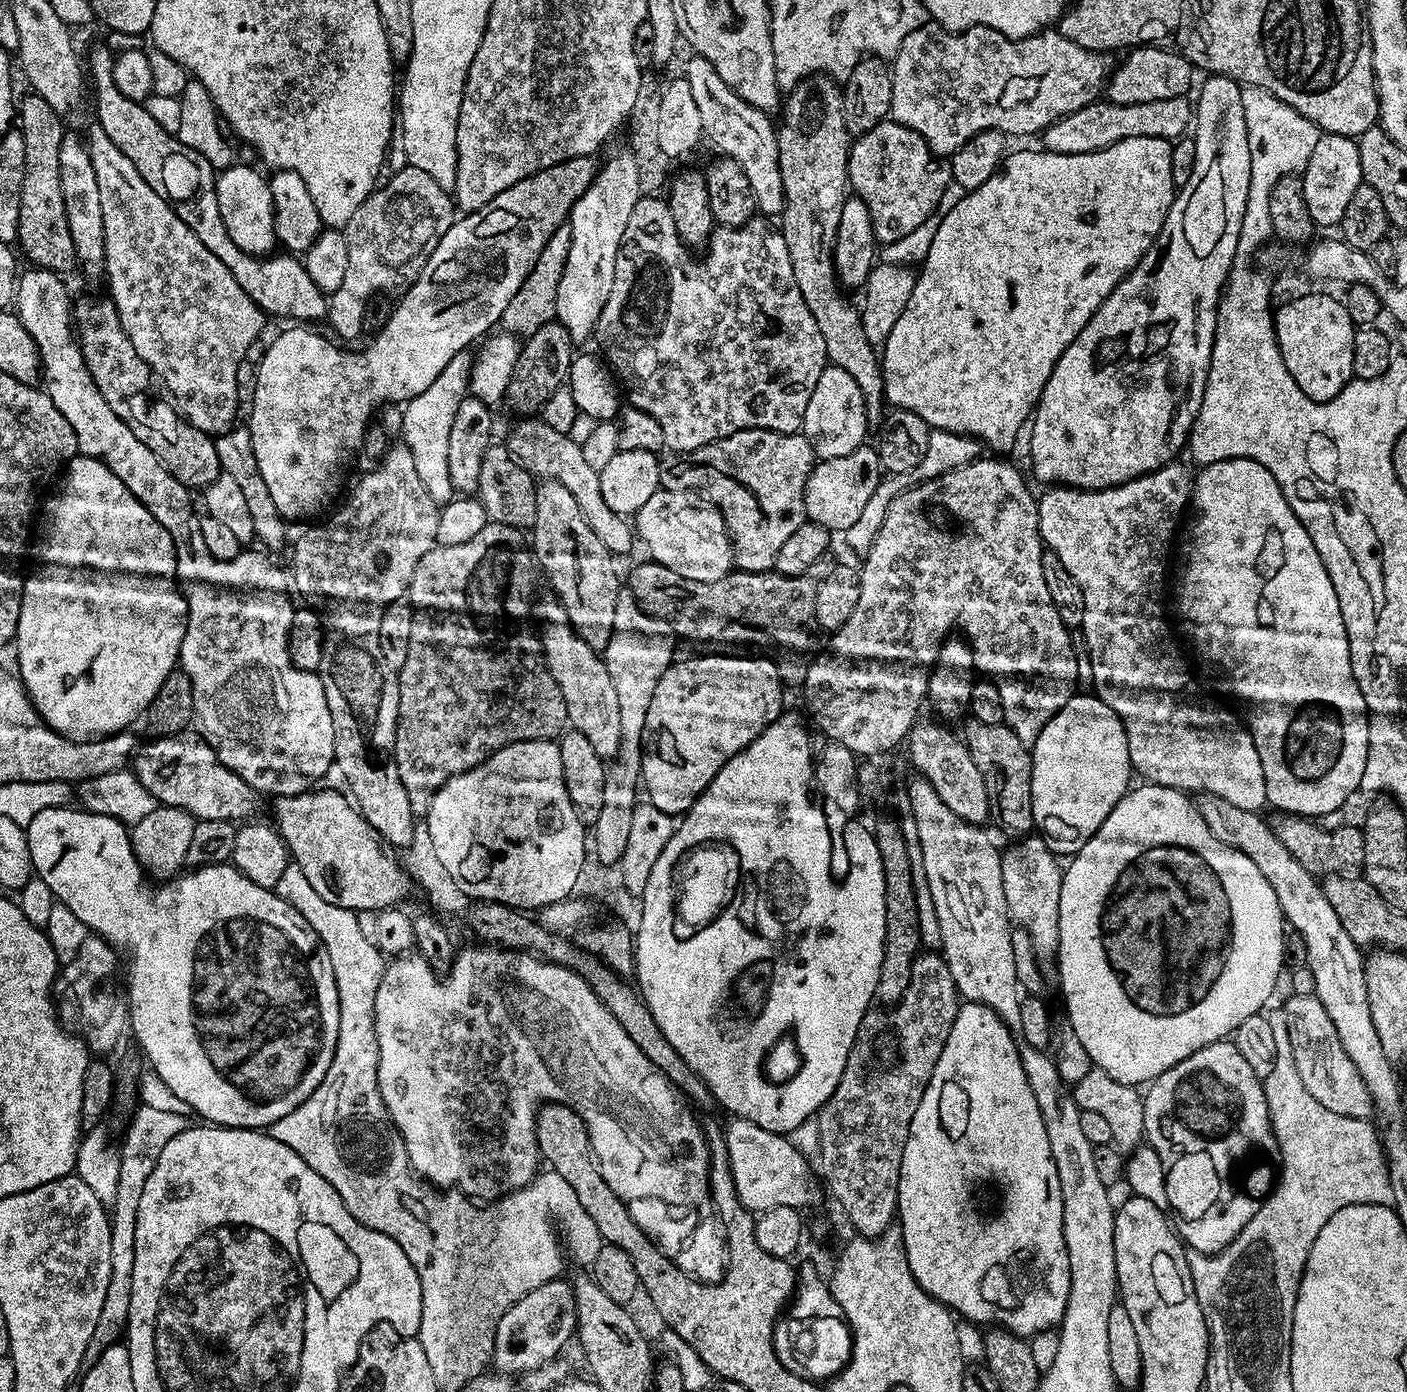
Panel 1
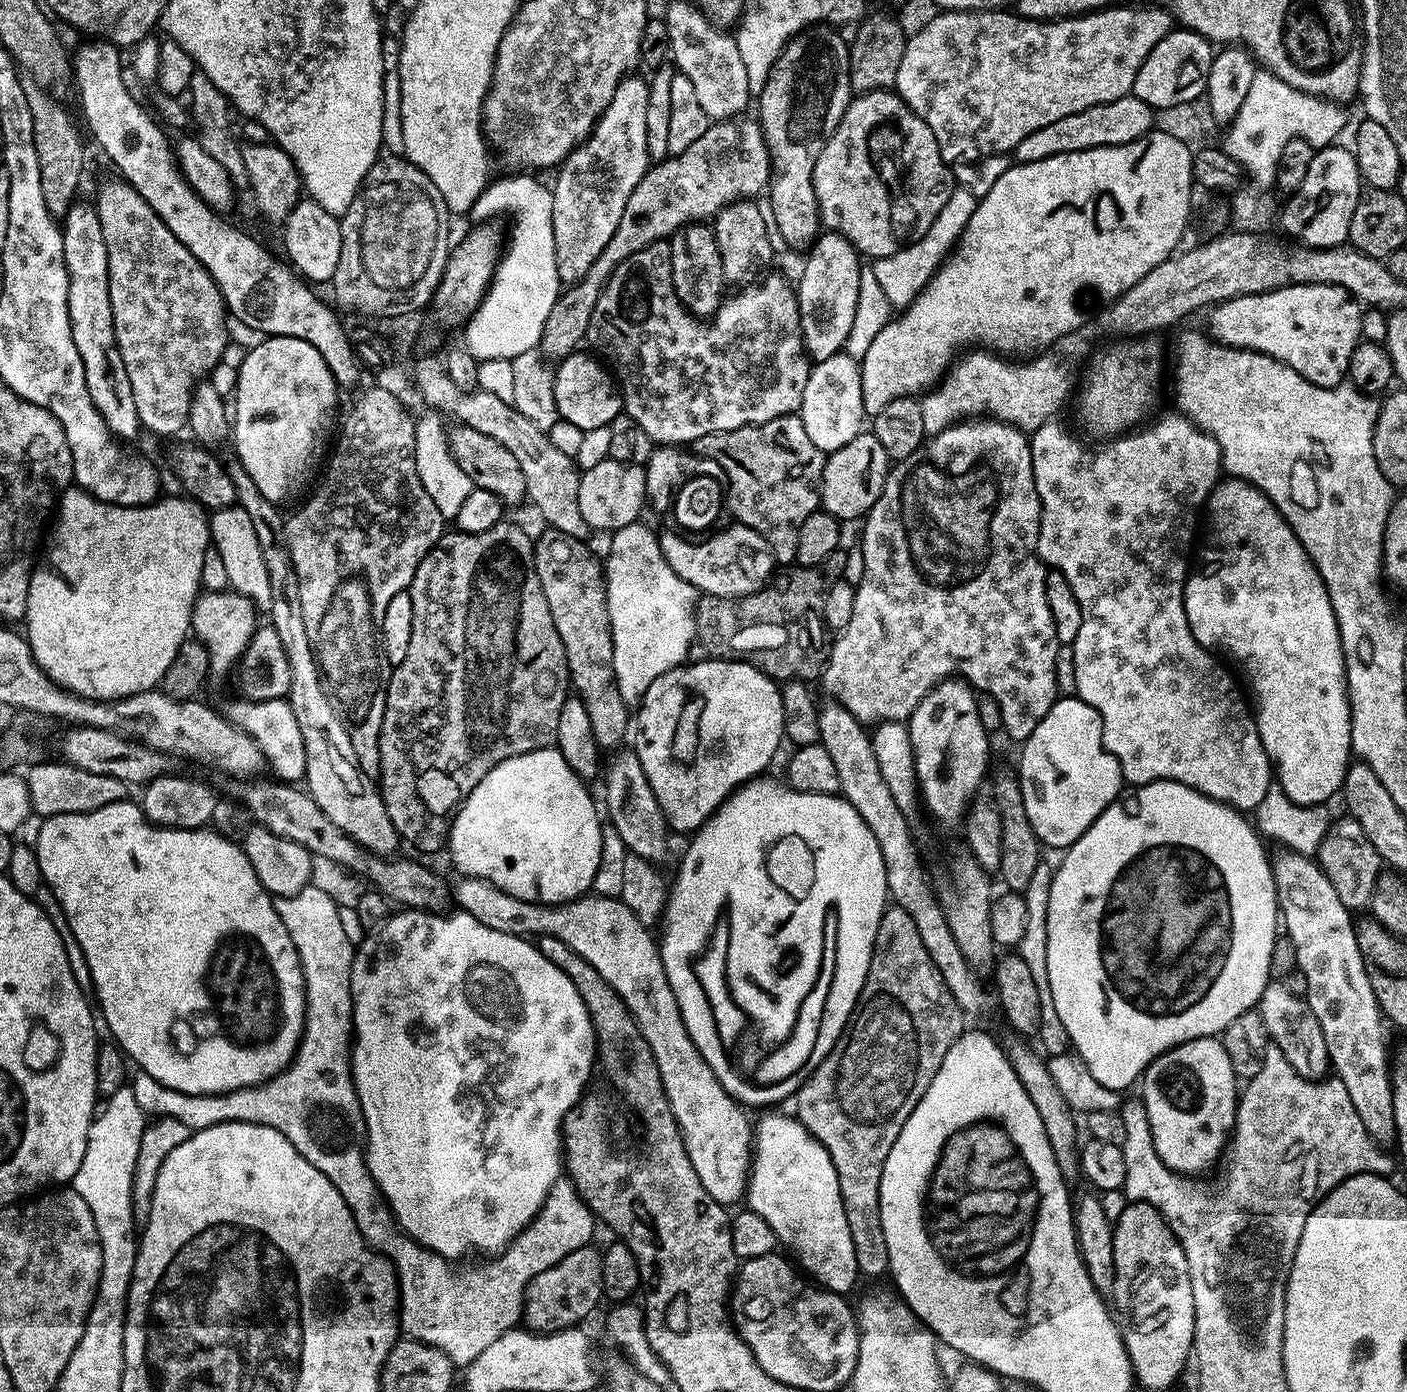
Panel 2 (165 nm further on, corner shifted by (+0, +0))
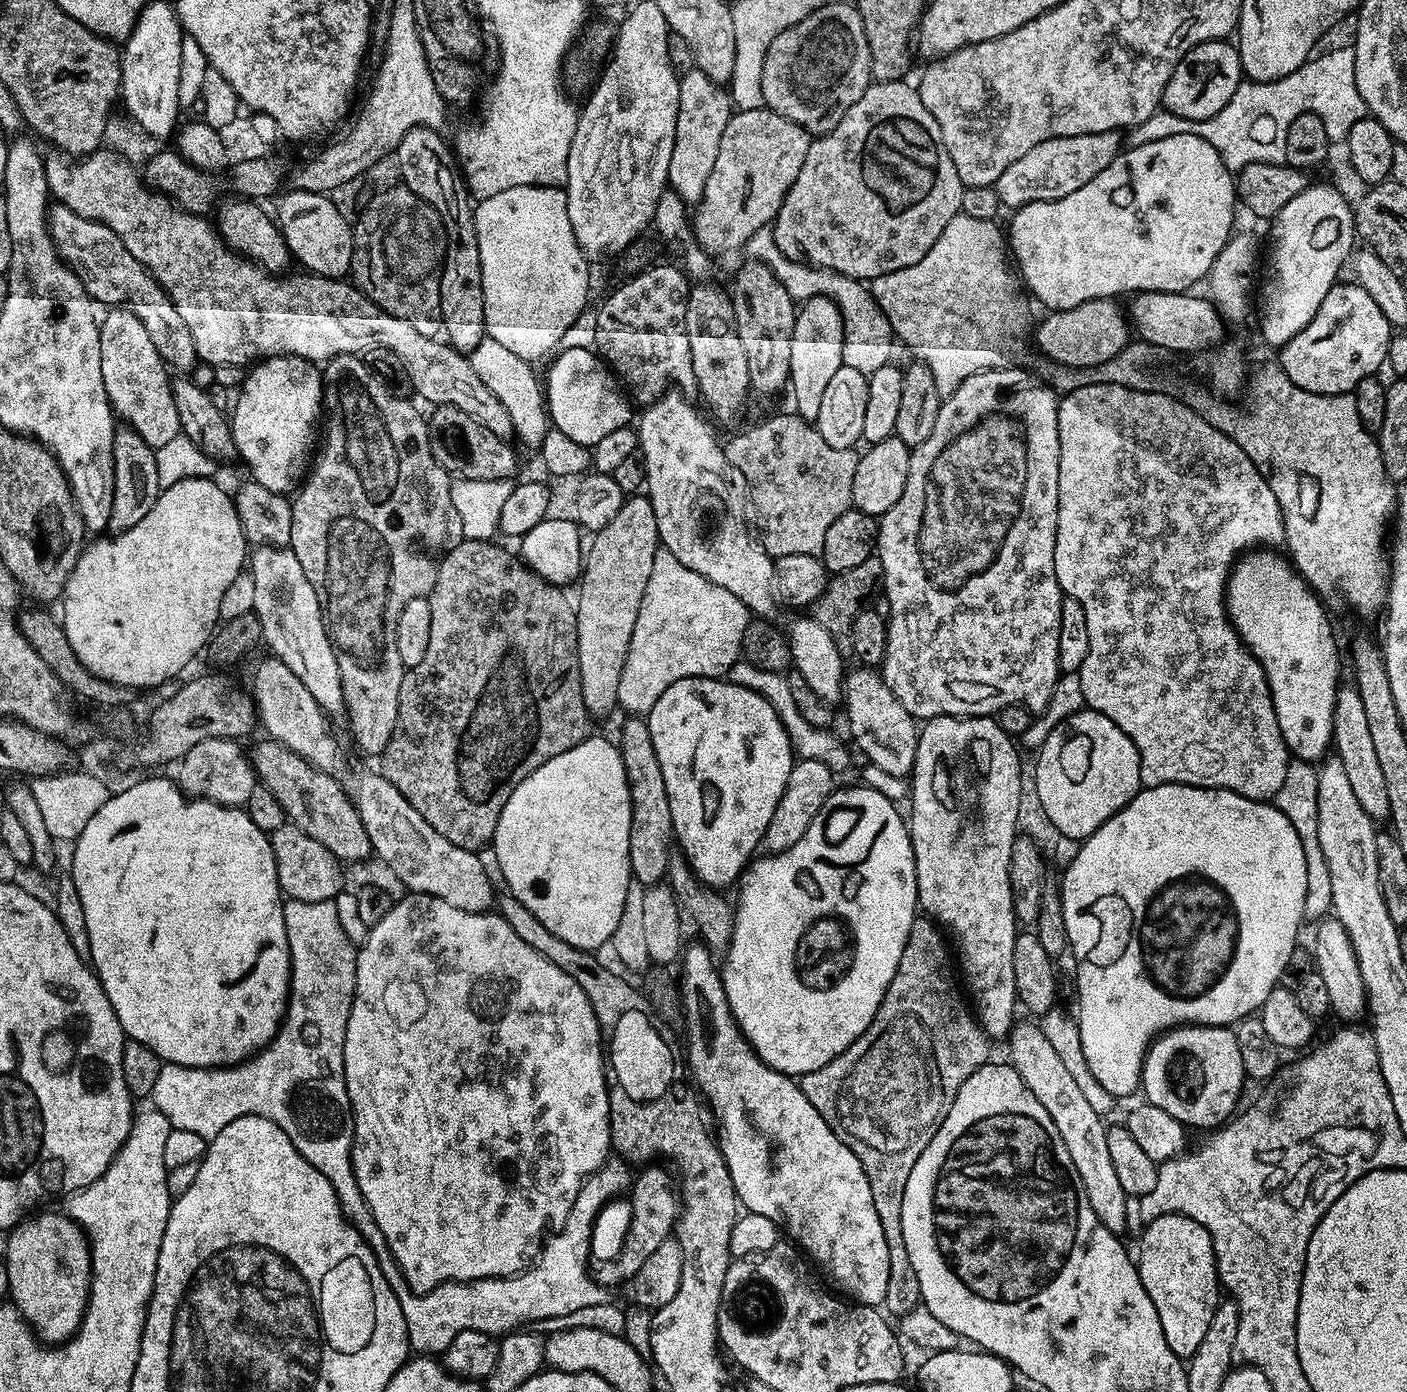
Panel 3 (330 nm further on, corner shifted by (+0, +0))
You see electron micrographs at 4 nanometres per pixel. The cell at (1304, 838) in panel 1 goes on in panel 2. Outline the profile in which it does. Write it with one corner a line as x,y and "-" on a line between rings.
1347,814
1341,816
1341,820
1340,817
1333,819
1332,825
1328,827
1326,838
1320,843
1318,863
1328,873
1334,890
1338,890
1346,907
1349,910
1357,910
1356,908
1364,910
1369,907
1372,900
1382,871
1382,861
1378,850
1374,850
1370,838
1366,838
1365,831
1356,819

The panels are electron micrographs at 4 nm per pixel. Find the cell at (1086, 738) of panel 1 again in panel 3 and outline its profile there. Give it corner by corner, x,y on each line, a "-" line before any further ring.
1081,710
1048,731
1036,756
1036,800
1043,819
1077,842
1093,836
1141,787
1136,748
1101,712

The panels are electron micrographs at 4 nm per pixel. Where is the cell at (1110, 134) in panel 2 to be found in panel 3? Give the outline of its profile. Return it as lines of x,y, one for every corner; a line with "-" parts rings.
1119,131
1098,132
1096,134
1074,134
1073,136
1058,136
1046,142
1038,142
1018,162
1010,162
1002,174
998,174
995,190
1001,205
1015,210
1028,204
1031,200
1057,200
1066,194
1072,194
1090,178
1097,176
1115,156
1122,151
1122,136

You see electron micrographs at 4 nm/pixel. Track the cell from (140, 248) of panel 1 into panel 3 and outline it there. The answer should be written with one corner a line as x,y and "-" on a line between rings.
123,306
113,307
99,321
100,357
102,358
102,382
108,395
111,411
121,416
127,427
133,428
152,449
161,448
170,438
181,435
178,410
174,410
174,398
170,376
160,359
150,334
133,312

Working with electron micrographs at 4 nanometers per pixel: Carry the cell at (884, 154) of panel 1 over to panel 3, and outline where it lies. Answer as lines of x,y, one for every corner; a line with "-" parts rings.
903,79
869,83
857,96
856,101
844,111
836,125
829,132
823,133
809,143
806,162
802,162
802,170
798,170
798,178
794,178
770,228
773,236
771,239
783,256
803,257
809,265
817,268
827,268
830,272
837,272
861,282
871,282
882,274
890,274
894,270
902,270
917,264
930,250
932,243
940,237
942,230
950,222
950,218
958,215
965,190
964,183
958,178
958,170
954,170
954,162
950,162
946,154
938,130
938,122
934,122
934,114
930,114
930,110
922,106
919,91
913,85
911,88
910,85
904,83

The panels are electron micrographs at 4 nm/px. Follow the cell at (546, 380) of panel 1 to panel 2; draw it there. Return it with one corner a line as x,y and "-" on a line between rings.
744,119
709,123
706,134
694,146
686,146
681,156
669,155
668,160
649,167
638,186
634,186
634,194
630,194
626,210
618,218
618,230
606,242
606,250
598,254
594,266
577,284
561,291
554,310
550,310
538,345
549,361
565,360
585,343
594,306
612,272
624,259
651,244
667,241
686,224
711,221
726,206
759,197
759,192
761,195
769,187
772,159
764,145
764,132
755,119

